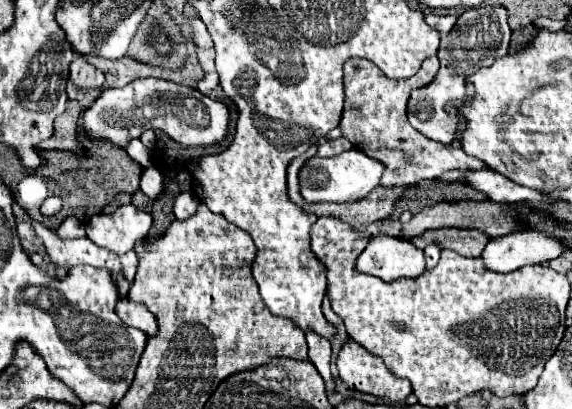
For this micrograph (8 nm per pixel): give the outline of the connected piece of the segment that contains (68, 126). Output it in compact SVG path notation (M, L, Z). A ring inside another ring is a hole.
M68 100L66 112L60 114L60 118L56 118L56 126L54 126L56 136L76 136L78 134L80 110L82 108L80 108L78 100Z

